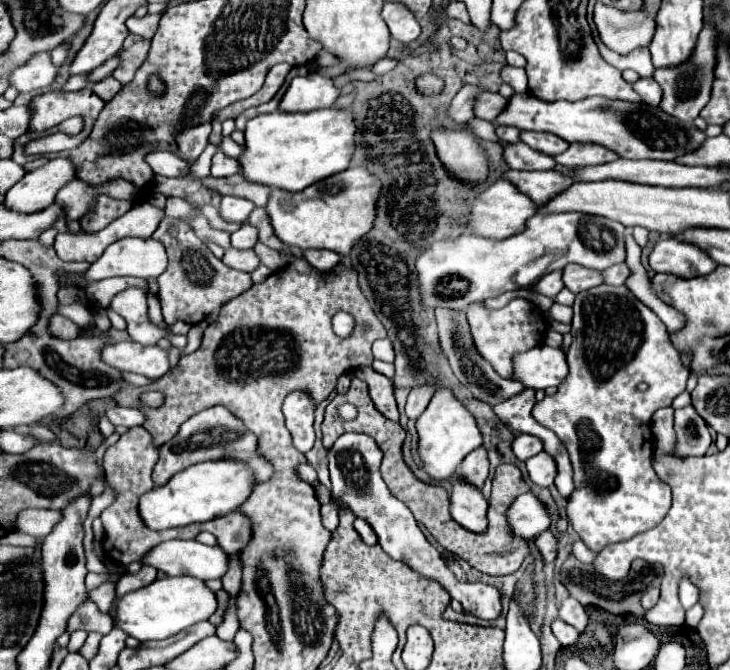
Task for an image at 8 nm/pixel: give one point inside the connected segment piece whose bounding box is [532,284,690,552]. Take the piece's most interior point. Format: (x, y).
(602, 418)

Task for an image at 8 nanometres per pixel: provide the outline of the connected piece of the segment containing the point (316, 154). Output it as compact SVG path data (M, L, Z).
M324 108L306 114L286 114L280 110L272 114L260 114L246 124L244 136L246 136L246 144L242 154L238 156L242 176L248 182L280 188L288 192L300 192L312 186L314 182L328 178L330 174L346 170L350 162L350 154L354 154L354 120L350 118L348 110L336 110L336 108Z

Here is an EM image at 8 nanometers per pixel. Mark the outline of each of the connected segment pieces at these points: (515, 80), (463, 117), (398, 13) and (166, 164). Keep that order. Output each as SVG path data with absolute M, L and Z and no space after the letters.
M506 64L500 72L503 82L514 88L514 92L526 92L528 90L528 80L524 68L513 67Z
M464 86L454 96L454 100L450 102L450 106L448 106L448 118L454 120L456 124L466 124L474 116L472 104L474 104L474 94L478 94L478 92L482 92L482 90L480 88L472 88L472 86Z
M386 2L382 10L382 18L390 28L390 34L400 44L408 46L410 42L418 40L420 36L420 24L416 18L406 10L406 6L398 6L394 2Z
M170 152L148 154L146 162L152 166L152 170L156 174L168 176L168 178L184 178L190 170L182 158L178 158L176 154L170 154Z

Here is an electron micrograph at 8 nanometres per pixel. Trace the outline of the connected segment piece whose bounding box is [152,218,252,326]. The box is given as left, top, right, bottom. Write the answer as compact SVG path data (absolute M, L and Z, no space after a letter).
M164 218L158 230L152 234L152 238L158 238L168 252L168 268L158 276L158 298L162 304L162 316L168 326L172 326L178 320L198 324L208 314L218 310L224 302L252 286L250 274L226 266L182 220Z

